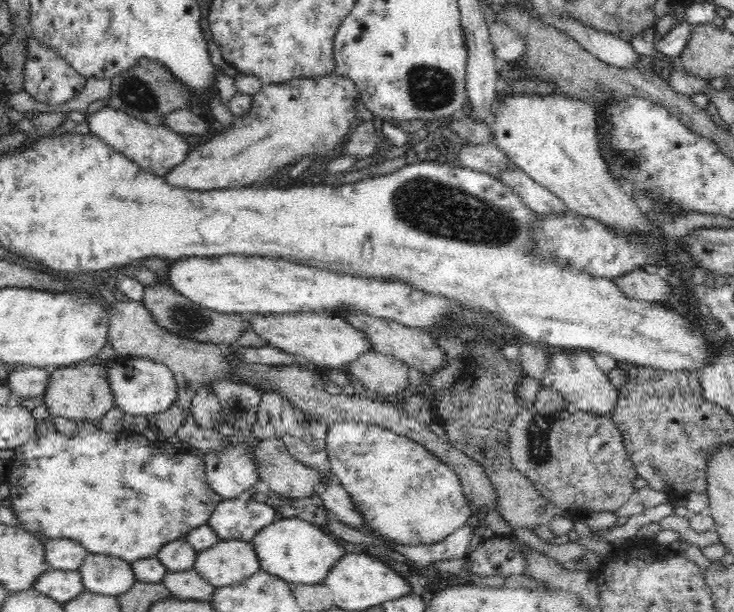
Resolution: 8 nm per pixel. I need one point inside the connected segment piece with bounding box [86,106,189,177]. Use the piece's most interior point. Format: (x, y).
(156, 148)

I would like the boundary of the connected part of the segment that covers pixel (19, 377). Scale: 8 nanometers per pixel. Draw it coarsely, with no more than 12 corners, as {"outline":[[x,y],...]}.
{"outline":[[26,367],[9,374],[12,393],[22,399],[41,398],[49,368]]}

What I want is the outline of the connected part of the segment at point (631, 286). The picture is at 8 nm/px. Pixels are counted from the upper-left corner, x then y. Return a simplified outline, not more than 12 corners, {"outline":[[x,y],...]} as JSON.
{"outline":[[642,268],[615,281],[628,298],[659,303],[672,281]]}

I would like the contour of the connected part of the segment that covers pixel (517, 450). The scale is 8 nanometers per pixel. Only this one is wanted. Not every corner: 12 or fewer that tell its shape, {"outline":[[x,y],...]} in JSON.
{"outline":[[542,386],[508,428],[559,513],[615,512],[637,471],[611,416]]}

